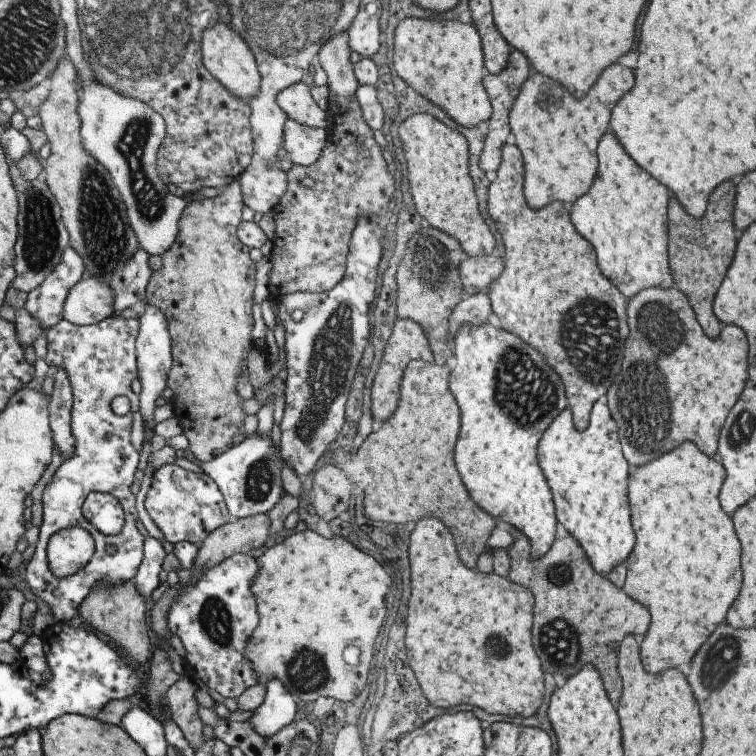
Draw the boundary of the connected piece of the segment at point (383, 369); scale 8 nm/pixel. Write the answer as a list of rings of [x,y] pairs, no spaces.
[[[395,319],[390,336],[384,346],[380,362],[377,367],[377,374],[371,386],[369,408],[371,408],[371,420],[385,422],[391,418],[391,414],[397,406],[400,395],[400,380],[410,360],[421,359],[423,362],[433,363],[424,330],[416,322],[407,319]]]

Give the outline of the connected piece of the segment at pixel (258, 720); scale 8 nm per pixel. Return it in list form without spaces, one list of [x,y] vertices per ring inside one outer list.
[[[271,678],[264,683],[264,698],[251,716],[245,720],[261,738],[271,738],[275,732],[293,722],[295,704],[292,697],[277,678]]]

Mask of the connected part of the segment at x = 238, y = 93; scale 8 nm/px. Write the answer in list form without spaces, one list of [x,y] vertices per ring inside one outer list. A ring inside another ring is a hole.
[[[215,22],[207,26],[200,35],[201,62],[205,70],[208,70],[209,74],[221,83],[221,86],[225,86],[225,90],[229,90],[231,96],[243,98],[244,101],[255,96],[259,90],[260,76],[251,50],[238,33],[223,22]]]

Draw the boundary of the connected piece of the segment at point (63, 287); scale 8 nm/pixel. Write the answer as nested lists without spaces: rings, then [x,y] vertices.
[[[71,246],[65,247],[61,252],[61,258],[59,258],[59,264],[49,272],[49,276],[45,276],[43,280],[35,287],[33,290],[30,290],[27,293],[26,301],[24,304],[25,310],[31,314],[39,322],[43,334],[32,342],[33,352],[37,358],[42,358],[47,352],[47,339],[46,332],[49,326],[57,324],[62,318],[63,312],[63,301],[67,296],[69,289],[79,282],[83,276],[85,276],[85,270],[83,266],[83,260],[81,256]]]

